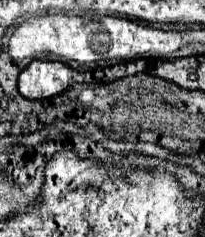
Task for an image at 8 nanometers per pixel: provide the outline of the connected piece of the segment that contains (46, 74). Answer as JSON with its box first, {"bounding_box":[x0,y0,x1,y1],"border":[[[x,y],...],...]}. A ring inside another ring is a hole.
{"bounding_box":[18,61,86,101],"border":[[[32,61],[18,77],[18,91],[30,101],[52,99],[76,83],[86,83],[86,75],[58,61]]]}

